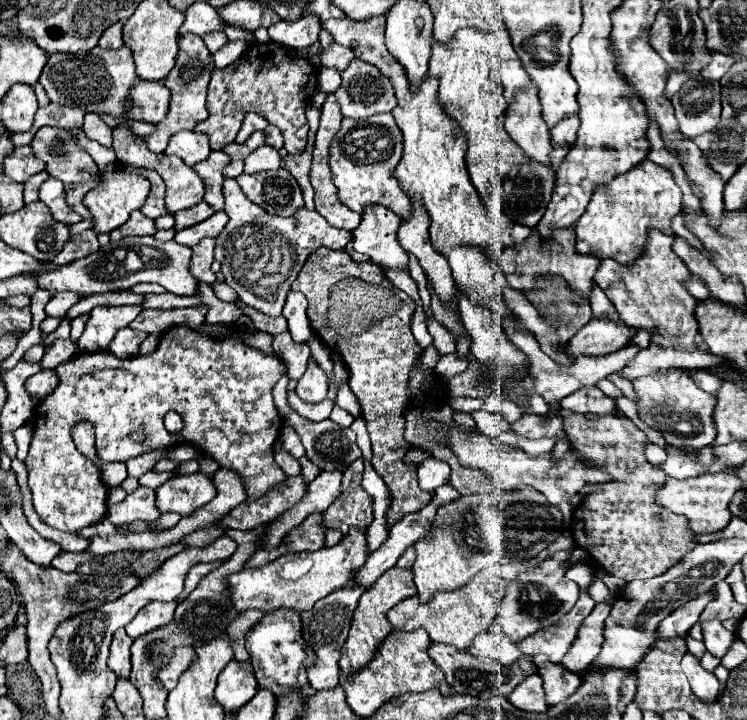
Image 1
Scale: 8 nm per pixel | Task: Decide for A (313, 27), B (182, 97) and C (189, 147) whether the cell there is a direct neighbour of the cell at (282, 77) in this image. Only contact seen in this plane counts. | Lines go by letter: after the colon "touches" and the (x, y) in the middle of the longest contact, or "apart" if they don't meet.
A: touches (283, 45)
B: touches (206, 99)
C: touches (204, 134)

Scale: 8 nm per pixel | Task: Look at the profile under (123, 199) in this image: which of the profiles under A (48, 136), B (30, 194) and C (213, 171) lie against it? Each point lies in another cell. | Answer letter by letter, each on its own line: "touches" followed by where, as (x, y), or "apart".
A: touches (85, 196)
B: apart
C: apart

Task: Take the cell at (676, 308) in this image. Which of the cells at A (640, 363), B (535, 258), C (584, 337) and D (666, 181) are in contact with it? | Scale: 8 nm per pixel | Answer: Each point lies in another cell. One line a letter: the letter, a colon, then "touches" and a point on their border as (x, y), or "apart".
A: touches (674, 346)
B: touches (595, 271)
C: touches (627, 324)
D: touches (643, 248)

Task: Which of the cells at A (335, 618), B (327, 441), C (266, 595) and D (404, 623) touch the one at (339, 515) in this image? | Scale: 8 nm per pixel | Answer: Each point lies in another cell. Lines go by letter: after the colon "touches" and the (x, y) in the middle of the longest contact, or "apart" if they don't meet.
A: apart
B: touches (351, 464)
C: touches (356, 530)
D: apart

